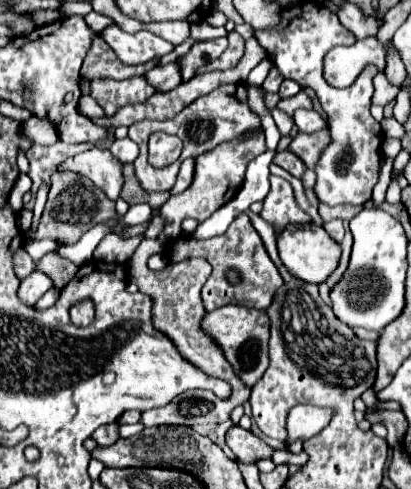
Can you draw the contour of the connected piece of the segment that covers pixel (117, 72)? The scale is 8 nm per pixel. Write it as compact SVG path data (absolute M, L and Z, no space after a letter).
M97 38L93 42L93 48L87 52L81 68L81 76L85 80L95 78L111 78L111 80L125 80L131 76L143 76L147 71L154 68L160 60L154 58L146 64L135 66L124 65L113 52L109 52L109 46L103 42L103 38Z

